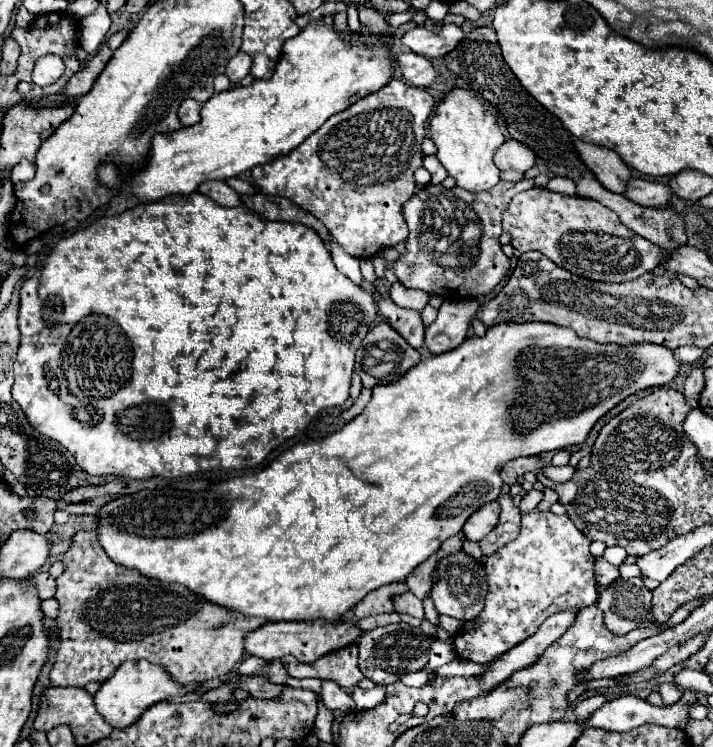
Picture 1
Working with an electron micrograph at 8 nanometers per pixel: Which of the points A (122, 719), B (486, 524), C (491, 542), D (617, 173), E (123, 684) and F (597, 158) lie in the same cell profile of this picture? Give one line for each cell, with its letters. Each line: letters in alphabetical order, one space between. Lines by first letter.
A E
B
C
D F

